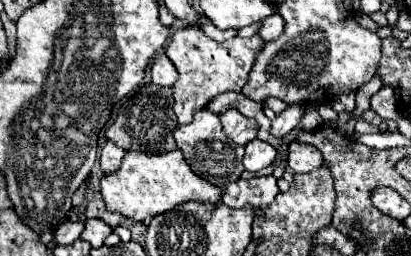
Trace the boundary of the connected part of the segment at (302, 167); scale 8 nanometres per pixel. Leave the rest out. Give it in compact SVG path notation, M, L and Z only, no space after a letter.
M291 142L289 144L289 162L287 166L297 174L307 174L317 170L323 164L321 152L305 142Z

